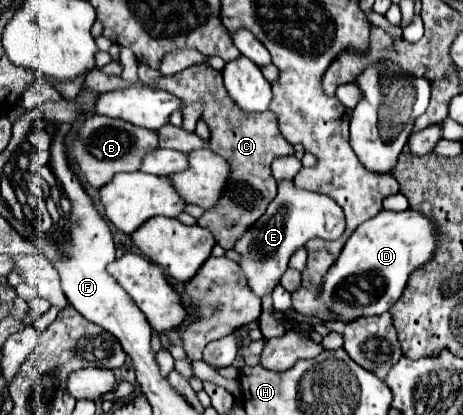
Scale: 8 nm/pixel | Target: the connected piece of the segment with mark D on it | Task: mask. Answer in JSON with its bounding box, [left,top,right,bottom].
[321,208,437,320]

